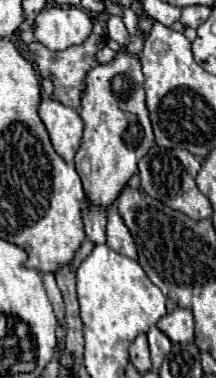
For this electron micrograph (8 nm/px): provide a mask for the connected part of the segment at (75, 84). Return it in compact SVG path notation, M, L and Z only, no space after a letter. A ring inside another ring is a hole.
M93 17L93 31L89 35L89 39L81 45L73 45L73 47L67 47L65 51L49 51L47 47L43 47L41 43L31 43L29 45L29 51L37 63L37 69L41 73L41 77L45 79L51 79L55 89L53 89L53 99L61 101L63 105L67 107L73 107L77 109L79 103L81 103L81 91L85 89L85 75L87 71L91 71L95 65L99 65L99 61L95 59L95 53L99 51L99 45L105 47L107 43L107 35L105 35L105 29L101 27L101 23Z

